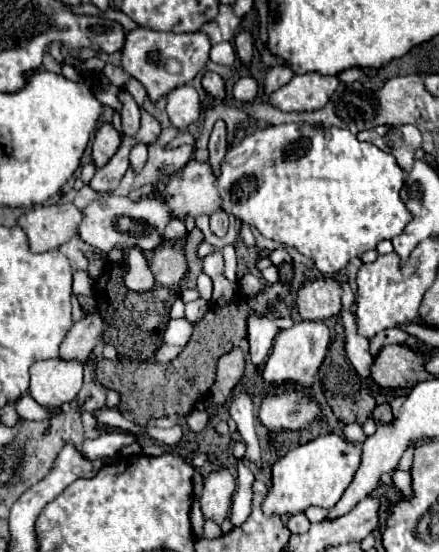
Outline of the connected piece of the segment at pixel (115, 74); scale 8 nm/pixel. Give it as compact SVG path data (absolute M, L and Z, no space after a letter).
M106 64L103 74L109 79L111 84L117 87L123 87L130 78L130 75L121 66L115 66L113 64Z

